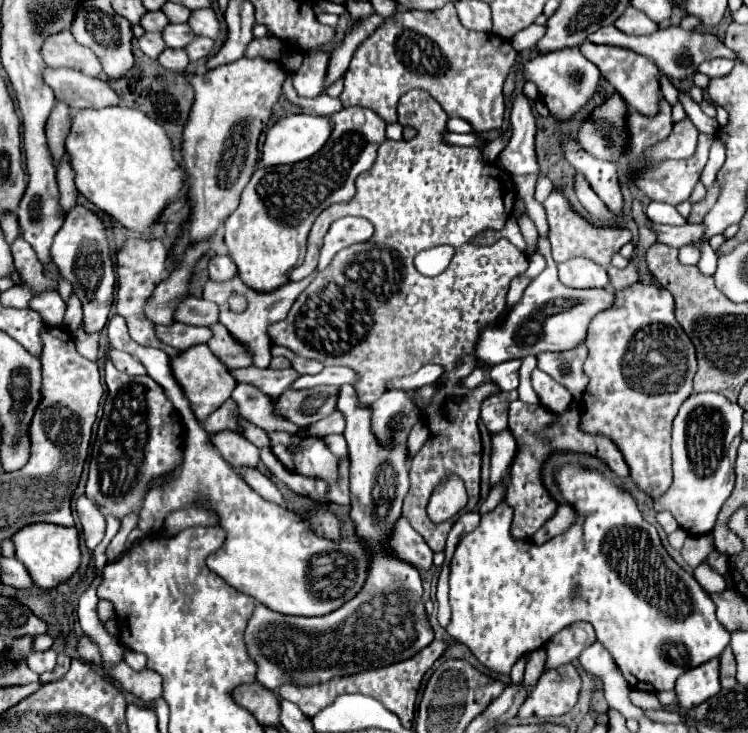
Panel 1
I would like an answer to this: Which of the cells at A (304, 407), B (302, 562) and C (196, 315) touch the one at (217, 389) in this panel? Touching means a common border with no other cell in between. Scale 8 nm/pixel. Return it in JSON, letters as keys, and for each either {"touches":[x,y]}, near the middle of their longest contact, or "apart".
{"A":"apart","B":{"touches":[183,392]},"C":"apart"}

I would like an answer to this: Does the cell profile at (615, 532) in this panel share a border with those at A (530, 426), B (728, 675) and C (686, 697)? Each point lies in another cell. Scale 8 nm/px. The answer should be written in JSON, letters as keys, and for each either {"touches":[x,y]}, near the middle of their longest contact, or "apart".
{"A":{"touches":[512,521]},"B":{"touches":[722,652]},"C":{"touches":[693,667]}}

